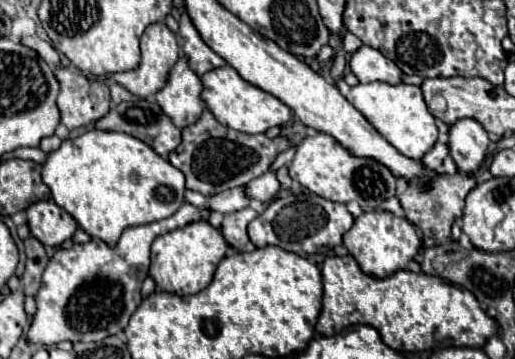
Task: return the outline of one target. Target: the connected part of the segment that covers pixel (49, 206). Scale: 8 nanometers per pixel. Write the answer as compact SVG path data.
M52 200L30 204L26 208L26 216L30 234L44 246L60 246L64 240L72 238L74 230L78 228L76 220Z

